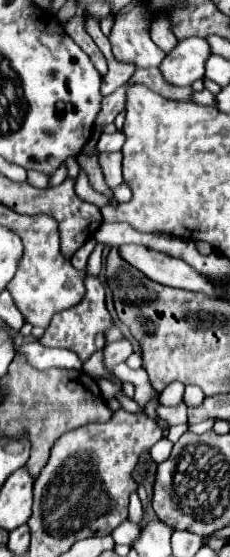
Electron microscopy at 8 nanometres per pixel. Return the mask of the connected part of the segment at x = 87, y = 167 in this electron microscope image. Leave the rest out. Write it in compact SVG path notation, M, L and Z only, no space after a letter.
M95 151L93 157L77 155L77 163L79 163L81 169L89 175L89 181L91 181L91 185L93 185L97 191L103 191L103 193L107 193L107 195L113 195L111 189L109 189L109 187L105 185L105 181L103 181L103 173L101 173L101 167L99 167L99 163L97 163L97 151Z

